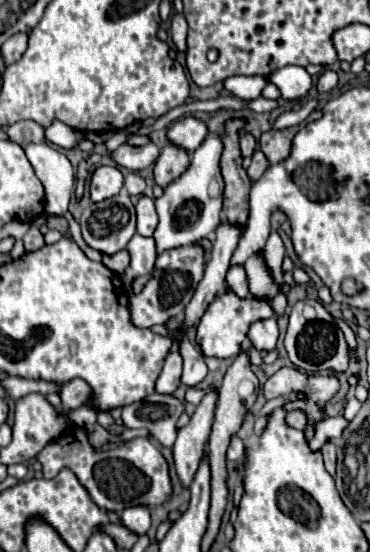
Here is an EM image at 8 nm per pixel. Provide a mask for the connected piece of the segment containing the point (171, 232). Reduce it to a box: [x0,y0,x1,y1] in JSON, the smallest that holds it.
[153,136,223,252]

